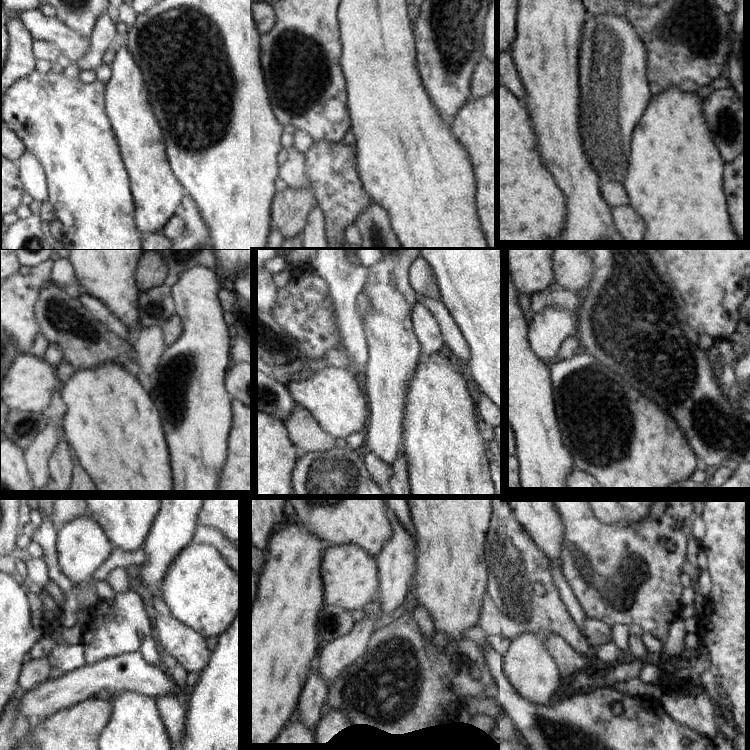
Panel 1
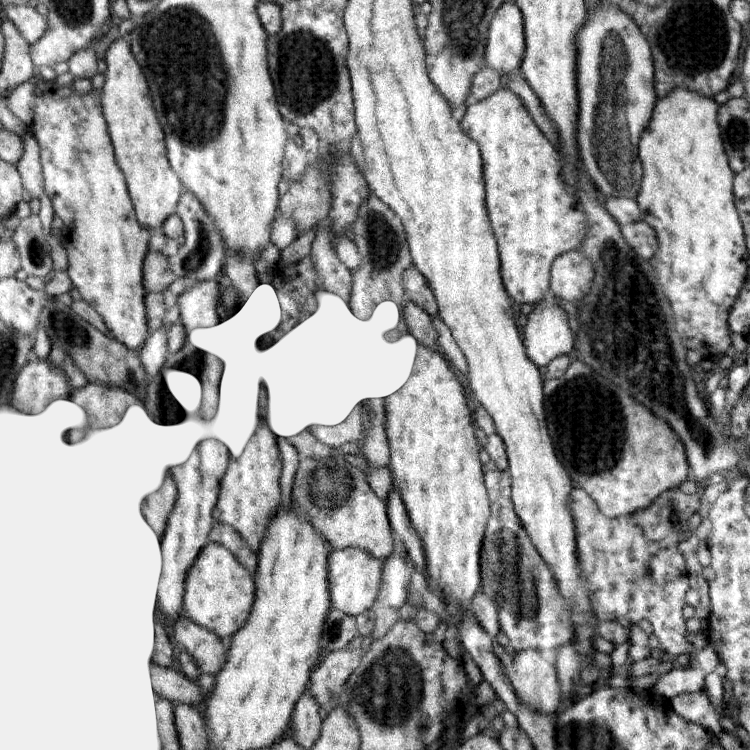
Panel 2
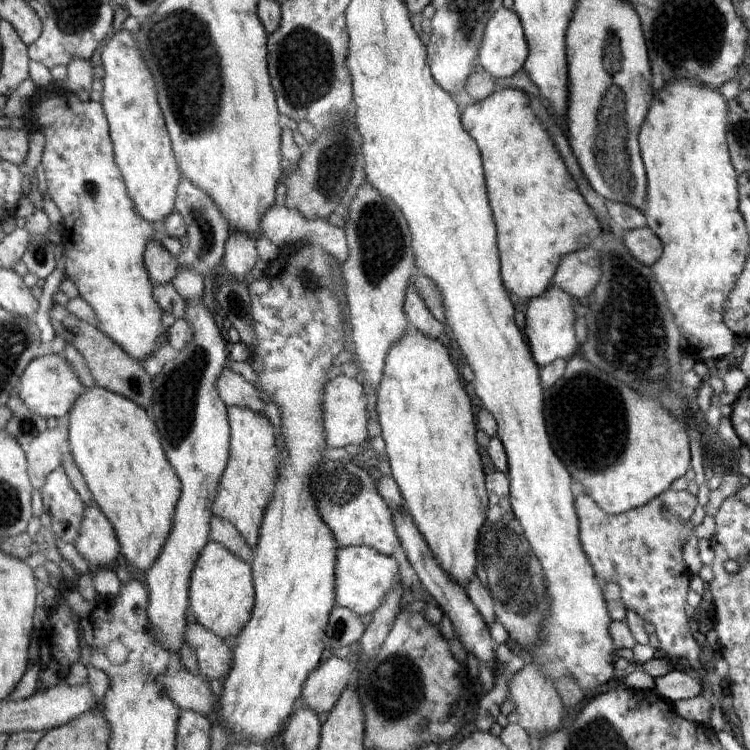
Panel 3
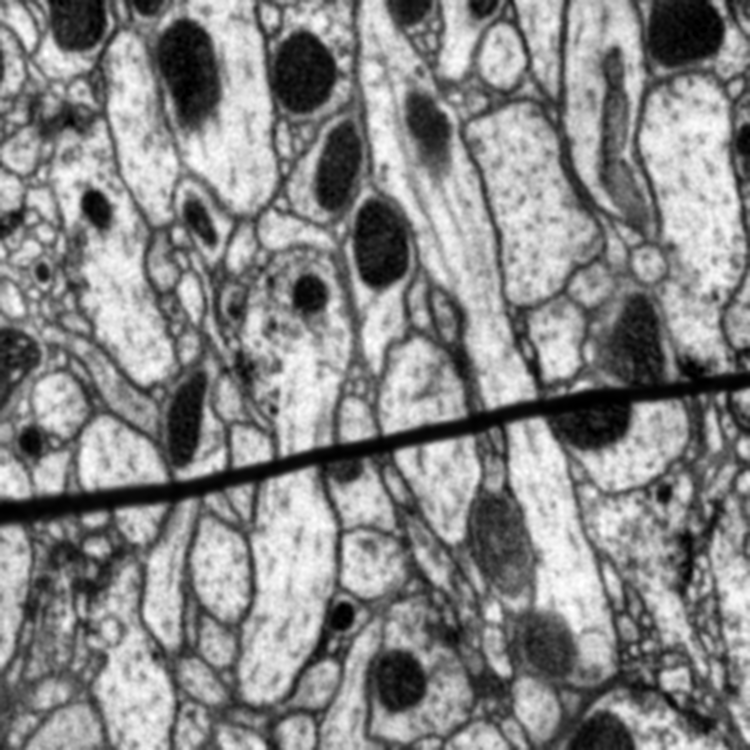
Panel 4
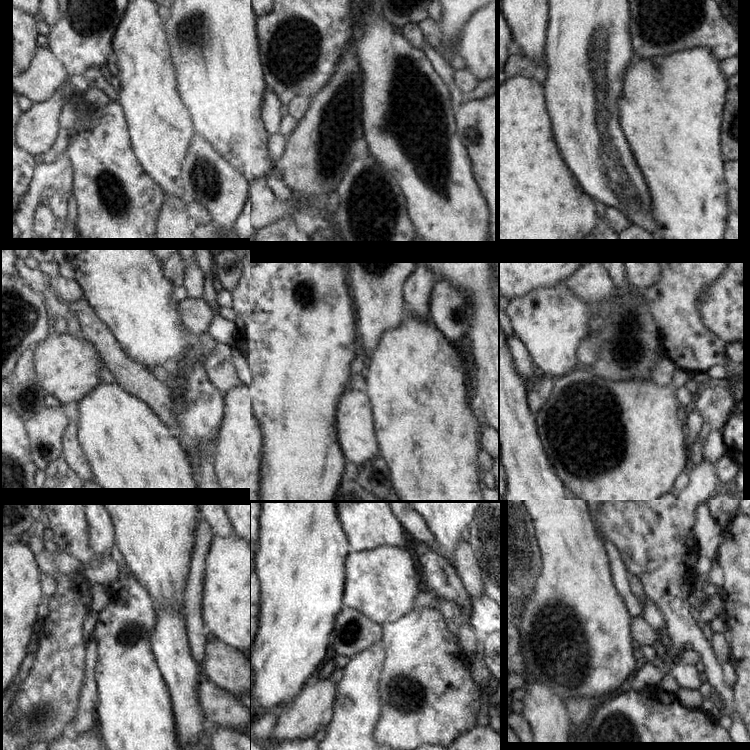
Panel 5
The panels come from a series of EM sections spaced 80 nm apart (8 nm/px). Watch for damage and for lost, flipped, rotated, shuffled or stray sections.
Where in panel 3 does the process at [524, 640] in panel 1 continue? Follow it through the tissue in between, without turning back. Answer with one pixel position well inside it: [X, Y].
[539, 709]

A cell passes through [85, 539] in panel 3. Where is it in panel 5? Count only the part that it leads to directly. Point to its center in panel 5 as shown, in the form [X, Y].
[103, 534]

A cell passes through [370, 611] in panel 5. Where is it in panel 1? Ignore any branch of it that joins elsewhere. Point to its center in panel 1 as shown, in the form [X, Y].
[350, 575]

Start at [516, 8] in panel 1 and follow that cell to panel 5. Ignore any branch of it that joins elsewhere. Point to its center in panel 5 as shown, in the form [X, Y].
[488, 47]

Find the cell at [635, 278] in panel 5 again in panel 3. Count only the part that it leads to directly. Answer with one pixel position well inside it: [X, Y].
[644, 243]

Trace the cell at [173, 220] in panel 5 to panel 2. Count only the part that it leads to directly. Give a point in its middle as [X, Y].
[158, 275]

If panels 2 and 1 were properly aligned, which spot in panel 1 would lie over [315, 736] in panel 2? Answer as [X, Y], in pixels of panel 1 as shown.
[317, 729]

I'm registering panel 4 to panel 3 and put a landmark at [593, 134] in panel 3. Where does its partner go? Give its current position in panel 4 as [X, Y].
[594, 143]

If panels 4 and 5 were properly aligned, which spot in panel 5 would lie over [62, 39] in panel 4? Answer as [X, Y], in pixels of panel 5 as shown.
[74, 20]

